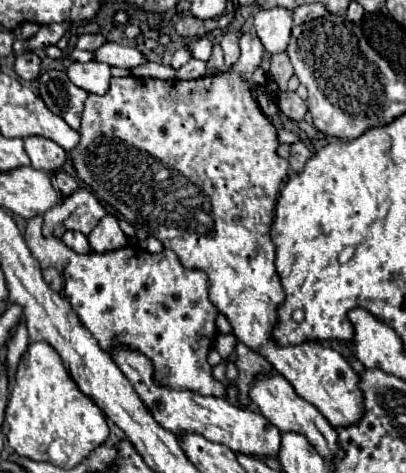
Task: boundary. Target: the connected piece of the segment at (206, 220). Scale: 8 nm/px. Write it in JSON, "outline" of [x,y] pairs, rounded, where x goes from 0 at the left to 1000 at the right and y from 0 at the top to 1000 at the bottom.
{"outline":[[[601,70],[591,78],[591,91],[596,91],[596,116],[567,142],[567,150],[557,150],[557,154],[512,154],[498,167],[468,167],[468,171],[438,171],[438,167],[399,171],[399,167],[369,167],[369,163],[365,167],[345,167],[345,163],[325,163],[325,159],[315,159],[315,163],[276,163],[271,188],[266,188],[261,201],[251,201],[251,205],[246,201],[217,201],[212,226],[207,226],[207,239],[202,239],[202,264],[192,273],[197,298],[182,311],[182,319],[167,323],[167,332],[177,340],[187,374],[202,387],[212,387],[236,408],[236,416],[251,429],[261,429],[266,438],[276,438],[291,455],[300,455],[330,480],[360,480],[369,497],[379,497],[389,510],[399,510],[404,522],[424,526],[438,539],[448,564],[458,564],[458,569],[488,569],[488,573],[507,577],[512,598],[517,598],[517,636],[537,649],[537,658],[547,666],[562,670],[562,679],[567,679],[567,687],[571,687],[576,708],[586,712],[586,721],[596,721],[601,729],[611,729],[631,746],[650,751],[675,772],[675,780],[719,810],[724,827],[744,844],[754,844],[759,852],[768,852],[813,890],[813,899],[823,899],[823,903],[862,903],[862,899],[882,894],[882,886],[892,886],[892,877],[901,873],[897,852],[892,852],[892,827],[887,827],[887,793],[862,776],[862,767],[833,742],[823,742],[818,734],[798,734],[793,725],[778,725],[778,721],[754,721],[744,729],[729,729],[724,738],[719,734],[695,738],[695,734],[685,734],[670,721],[670,696],[680,687],[680,653],[700,636],[700,615],[695,615],[680,564],[675,564],[675,539],[680,539],[680,531],[675,531],[675,514],[665,505],[665,476],[675,467],[675,429],[685,421],[690,391],[700,387],[700,378],[714,366],[714,349],[709,349],[704,336],[695,336],[680,323],[680,315],[690,307],[685,302],[685,273],[640,235],[640,222],[621,205],[621,184],[626,184],[621,159],[626,159],[626,150],[645,133],[650,99],[645,99],[640,82],[626,78],[626,74],[616,74],[616,70]]]}

